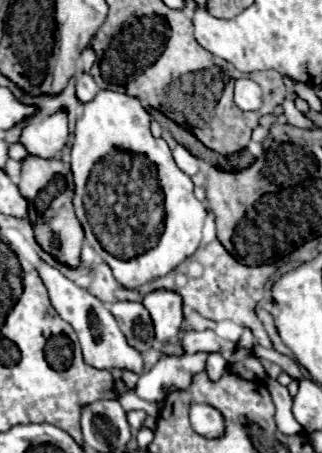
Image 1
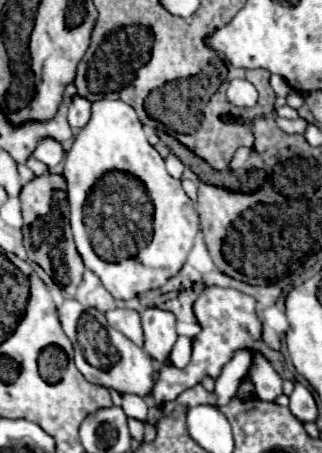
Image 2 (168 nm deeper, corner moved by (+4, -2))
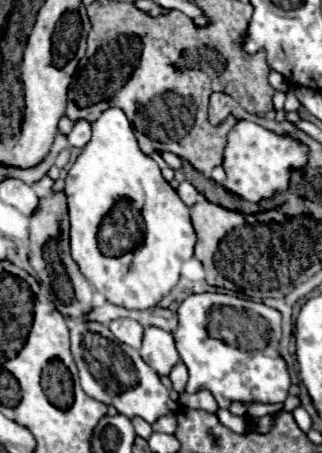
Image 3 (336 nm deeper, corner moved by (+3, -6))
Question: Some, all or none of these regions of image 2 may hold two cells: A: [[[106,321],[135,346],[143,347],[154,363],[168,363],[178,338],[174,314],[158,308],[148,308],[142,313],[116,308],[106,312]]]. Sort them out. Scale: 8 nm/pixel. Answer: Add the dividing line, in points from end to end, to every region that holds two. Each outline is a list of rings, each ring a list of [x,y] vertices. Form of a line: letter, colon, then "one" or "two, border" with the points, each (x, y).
A: two, border (140, 313), (142, 330), (143, 346)

